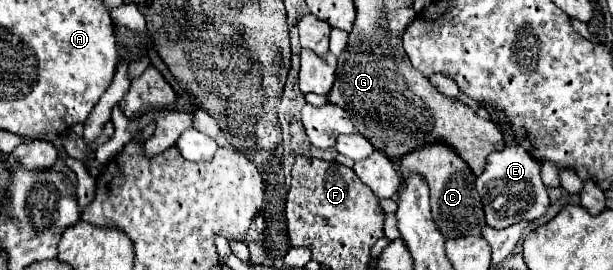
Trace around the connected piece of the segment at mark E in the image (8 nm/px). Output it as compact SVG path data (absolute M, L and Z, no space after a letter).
M508 144L504 150L494 152L486 160L484 172L476 178L476 190L482 198L486 224L502 230L522 220L532 222L548 210L548 192L540 180L540 164L516 144Z

